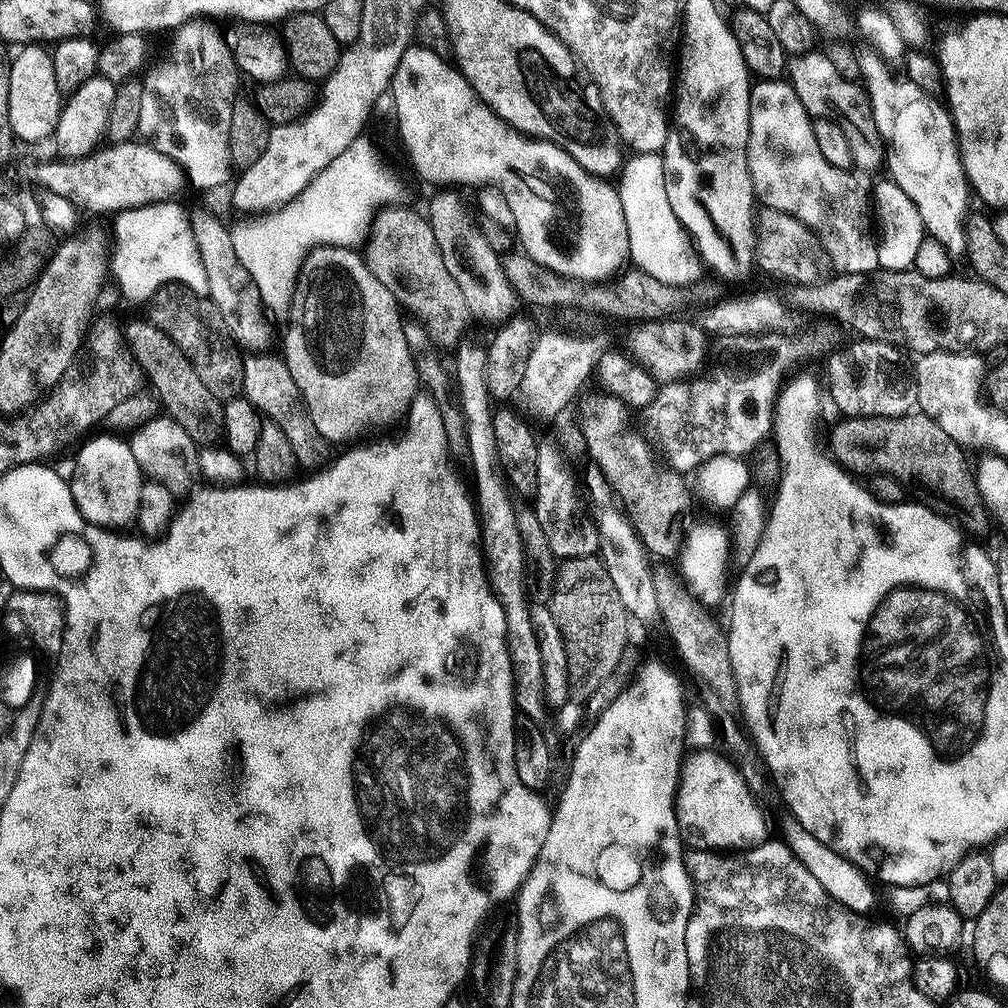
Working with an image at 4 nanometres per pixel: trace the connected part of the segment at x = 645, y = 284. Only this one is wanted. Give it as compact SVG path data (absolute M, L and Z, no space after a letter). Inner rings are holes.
M523 250L515 251L510 253L509 256L503 257L502 264L508 267L505 278L508 279L510 286L515 290L517 301L524 303L525 300L526 303L533 304L536 308L550 308L554 304L558 304L564 308L570 306L590 312L598 312L602 316L613 316L616 320L643 322L646 320L684 318L689 315L687 312L699 313L722 299L719 288L721 285L715 279L712 279L712 281L701 278L695 284L674 286L666 282L658 282L658 278L650 278L650 274L646 274L640 268L632 266L615 282L597 282L593 285L587 285L554 274L546 266L534 262L534 258L527 256Z

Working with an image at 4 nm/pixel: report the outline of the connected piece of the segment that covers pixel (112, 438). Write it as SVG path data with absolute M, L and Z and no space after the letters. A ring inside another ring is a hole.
M107 435L83 441L85 444L76 456L76 465L70 475L72 501L88 523L98 528L124 530L127 524L131 525L136 519L140 491L146 480L138 462L134 462L131 443L119 435Z

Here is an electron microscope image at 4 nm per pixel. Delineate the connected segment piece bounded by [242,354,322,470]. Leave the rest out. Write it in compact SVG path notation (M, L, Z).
M248 354L243 357L244 362L244 379L242 381L243 399L250 401L261 417L267 418L277 424L286 434L286 438L290 440L296 455L297 462L301 469L312 468L308 470L316 470L321 467L320 447L322 441L316 434L316 429L312 426L312 419L308 417L308 410L304 407L304 402L300 398L300 391L294 382L294 377L290 375L290 370L284 365L283 359L279 355L270 356L272 354Z

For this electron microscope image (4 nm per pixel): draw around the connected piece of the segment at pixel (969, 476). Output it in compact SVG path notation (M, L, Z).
M913 410L906 416L858 416L841 419L841 424L832 428L832 449L830 455L841 468L849 473L879 474L894 478L910 493L913 501L925 504L940 516L952 521L957 528L963 530L969 537L981 538L989 535L988 520L990 513L976 485L973 469L968 468L965 449L953 442L950 434L938 426L929 416L919 410Z

